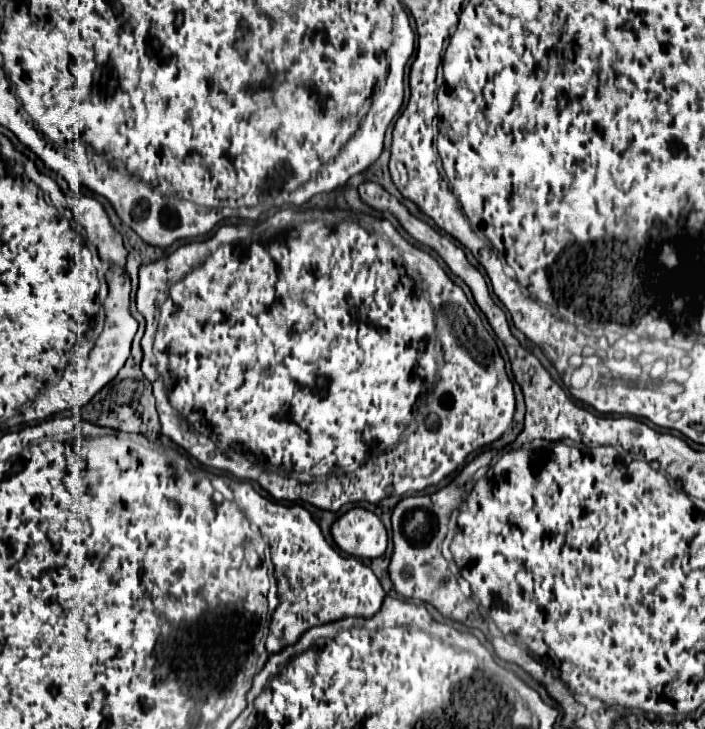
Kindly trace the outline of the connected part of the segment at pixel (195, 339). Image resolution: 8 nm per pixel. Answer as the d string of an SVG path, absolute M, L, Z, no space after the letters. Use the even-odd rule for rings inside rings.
M319 210L297 212L291 218L287 216L287 220L283 222L279 222L279 216L275 216L273 220L267 218L263 224L255 228L237 226L233 228L233 234L237 234L237 240L223 244L221 248L217 248L211 254L207 254L207 246L203 250L203 242L199 244L193 242L193 244L181 246L177 252L173 252L167 258L141 266L139 290L137 290L137 310L147 320L147 330L141 340L143 352L141 370L145 378L152 384L163 434L169 436L181 448L185 448L201 464L227 470L241 480L259 482L261 488L267 490L275 500L289 500L289 502L303 500L321 510L331 510L331 512L337 512L347 502L363 502L363 500L379 502L387 496L417 494L423 488L433 486L441 482L445 476L449 476L451 472L459 470L465 464L469 454L477 454L485 444L495 442L511 426L513 412L515 412L513 384L505 374L505 364L497 352L495 340L483 328L479 314L469 304L463 290L449 280L449 276L443 272L443 268L437 264L435 258L431 258L426 250L409 243L386 219L383 219L383 230L381 230L381 220L377 222L373 220L371 228L373 232L379 230L381 236L369 234L355 220L349 222L345 218L339 218L333 212L329 214L319 212ZM441 350L443 350L443 362L441 362L441 368L437 370L437 386L433 386L433 392L427 398L427 404L423 408L417 408L415 412L415 422L421 426L415 428L415 432L407 432L409 424L413 422L413 408L427 386L425 384L427 380L425 378L421 380L421 354L423 352L441 352ZM165 372L169 372L171 378L165 380L165 386L163 386L161 376L165 376Z

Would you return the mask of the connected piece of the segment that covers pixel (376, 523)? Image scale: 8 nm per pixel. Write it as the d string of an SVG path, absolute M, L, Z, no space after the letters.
M361 506L341 514L331 524L331 536L343 552L355 558L377 558L387 548L385 526L373 512Z

